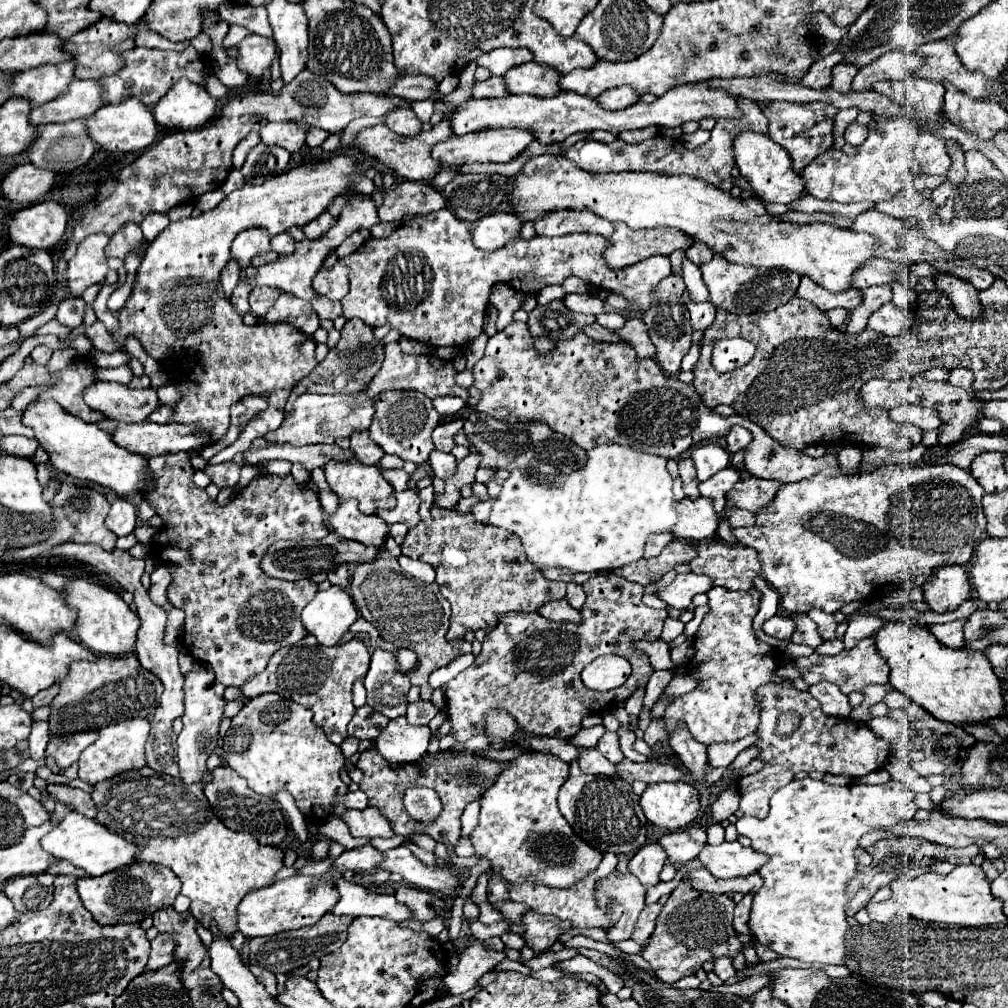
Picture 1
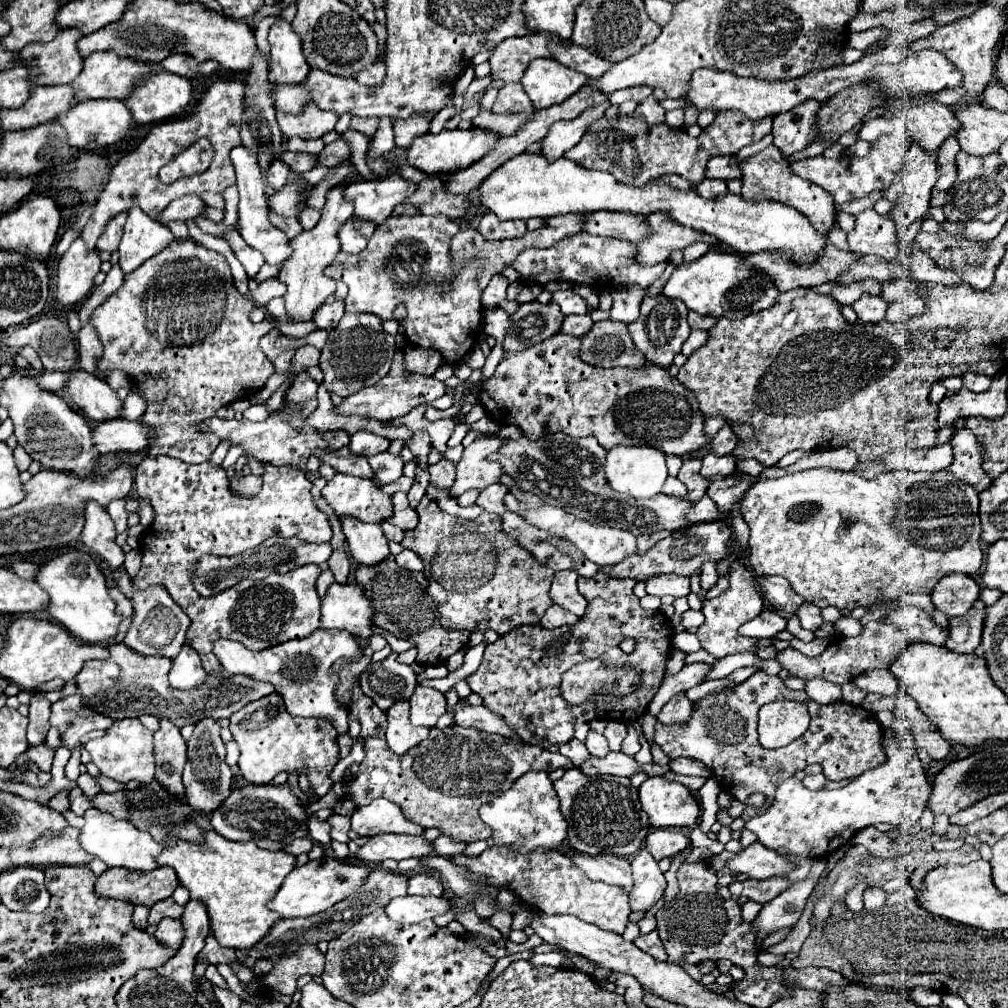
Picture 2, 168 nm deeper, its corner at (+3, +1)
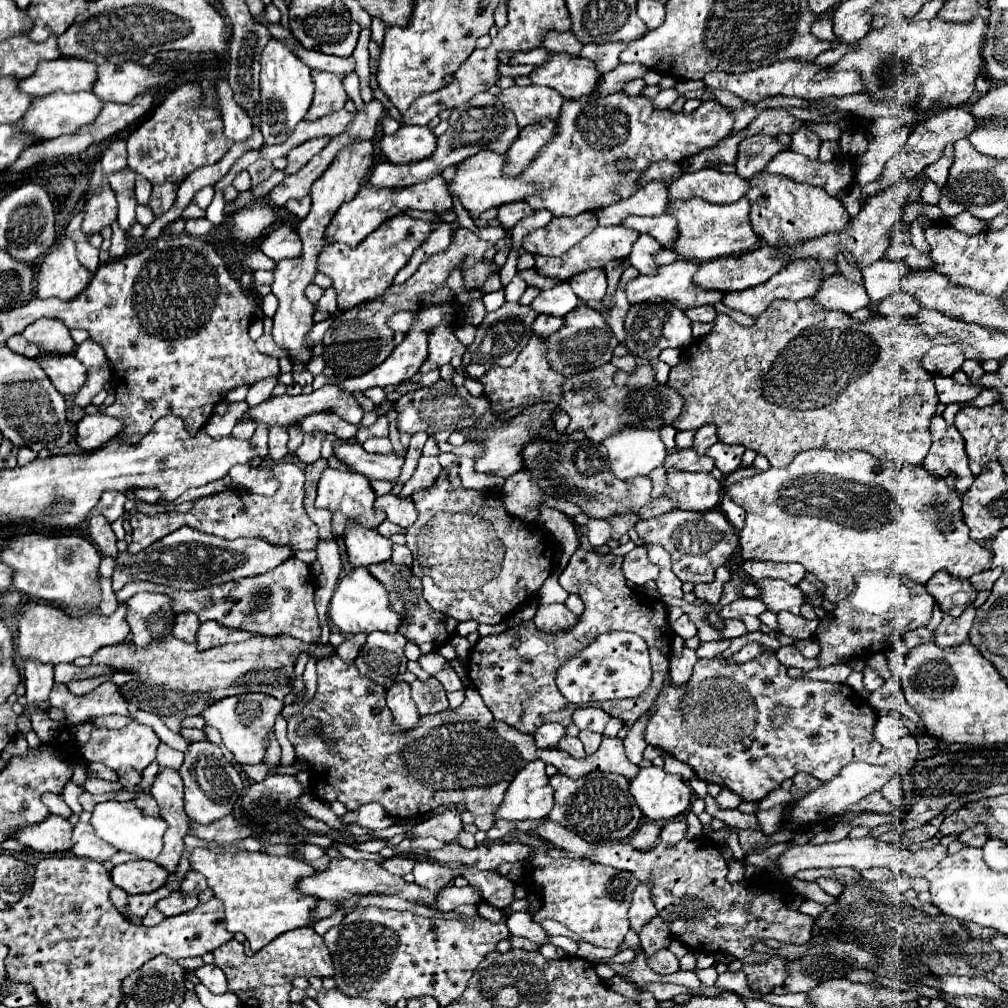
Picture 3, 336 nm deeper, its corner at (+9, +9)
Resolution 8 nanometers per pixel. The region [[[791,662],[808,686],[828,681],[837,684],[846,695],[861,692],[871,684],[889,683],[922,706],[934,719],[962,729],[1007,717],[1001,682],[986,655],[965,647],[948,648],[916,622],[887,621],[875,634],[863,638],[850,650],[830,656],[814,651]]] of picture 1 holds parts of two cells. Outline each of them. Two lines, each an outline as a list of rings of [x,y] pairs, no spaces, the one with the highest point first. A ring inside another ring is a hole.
[[[900,620],[887,621],[873,636],[880,655],[890,668],[889,684],[908,695],[934,719],[967,729],[1007,717],[1001,682],[983,652],[965,647],[948,648],[924,626],[912,621],[907,624]]]
[[[873,635],[860,640],[854,648],[842,650],[842,652],[835,655],[821,655],[814,651],[809,656],[794,658],[791,662],[800,671],[801,679],[808,686],[828,681],[837,684],[841,692],[846,695],[849,695],[851,692],[861,692],[863,688],[871,684],[881,685],[889,683],[890,668],[883,656],[880,655]]]

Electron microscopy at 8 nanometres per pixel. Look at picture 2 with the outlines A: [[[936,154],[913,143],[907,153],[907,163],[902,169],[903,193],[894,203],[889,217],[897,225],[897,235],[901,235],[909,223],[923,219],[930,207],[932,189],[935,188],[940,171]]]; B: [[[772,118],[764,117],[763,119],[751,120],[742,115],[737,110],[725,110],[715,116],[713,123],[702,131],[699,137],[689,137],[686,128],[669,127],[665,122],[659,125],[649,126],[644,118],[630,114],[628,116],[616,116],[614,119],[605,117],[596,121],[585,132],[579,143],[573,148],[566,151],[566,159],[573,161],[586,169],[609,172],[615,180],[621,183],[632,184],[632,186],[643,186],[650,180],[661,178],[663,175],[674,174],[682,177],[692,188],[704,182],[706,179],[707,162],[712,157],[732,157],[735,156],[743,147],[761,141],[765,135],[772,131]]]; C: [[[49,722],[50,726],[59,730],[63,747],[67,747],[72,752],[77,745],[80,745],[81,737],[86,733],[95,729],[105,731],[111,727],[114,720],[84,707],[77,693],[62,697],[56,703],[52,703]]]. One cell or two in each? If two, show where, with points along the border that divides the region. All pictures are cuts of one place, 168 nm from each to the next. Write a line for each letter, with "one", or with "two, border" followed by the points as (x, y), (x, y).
A: one
B: one
C: one

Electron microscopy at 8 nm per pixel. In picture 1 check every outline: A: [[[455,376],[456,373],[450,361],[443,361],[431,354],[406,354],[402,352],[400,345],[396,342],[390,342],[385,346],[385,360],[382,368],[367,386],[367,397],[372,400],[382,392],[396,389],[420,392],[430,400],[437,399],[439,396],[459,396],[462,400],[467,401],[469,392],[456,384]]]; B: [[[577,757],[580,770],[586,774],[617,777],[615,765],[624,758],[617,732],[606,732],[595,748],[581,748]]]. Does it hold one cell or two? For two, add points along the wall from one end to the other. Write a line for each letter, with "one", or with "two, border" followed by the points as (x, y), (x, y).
A: one
B: two, border (595, 746), (605, 756), (614, 765)

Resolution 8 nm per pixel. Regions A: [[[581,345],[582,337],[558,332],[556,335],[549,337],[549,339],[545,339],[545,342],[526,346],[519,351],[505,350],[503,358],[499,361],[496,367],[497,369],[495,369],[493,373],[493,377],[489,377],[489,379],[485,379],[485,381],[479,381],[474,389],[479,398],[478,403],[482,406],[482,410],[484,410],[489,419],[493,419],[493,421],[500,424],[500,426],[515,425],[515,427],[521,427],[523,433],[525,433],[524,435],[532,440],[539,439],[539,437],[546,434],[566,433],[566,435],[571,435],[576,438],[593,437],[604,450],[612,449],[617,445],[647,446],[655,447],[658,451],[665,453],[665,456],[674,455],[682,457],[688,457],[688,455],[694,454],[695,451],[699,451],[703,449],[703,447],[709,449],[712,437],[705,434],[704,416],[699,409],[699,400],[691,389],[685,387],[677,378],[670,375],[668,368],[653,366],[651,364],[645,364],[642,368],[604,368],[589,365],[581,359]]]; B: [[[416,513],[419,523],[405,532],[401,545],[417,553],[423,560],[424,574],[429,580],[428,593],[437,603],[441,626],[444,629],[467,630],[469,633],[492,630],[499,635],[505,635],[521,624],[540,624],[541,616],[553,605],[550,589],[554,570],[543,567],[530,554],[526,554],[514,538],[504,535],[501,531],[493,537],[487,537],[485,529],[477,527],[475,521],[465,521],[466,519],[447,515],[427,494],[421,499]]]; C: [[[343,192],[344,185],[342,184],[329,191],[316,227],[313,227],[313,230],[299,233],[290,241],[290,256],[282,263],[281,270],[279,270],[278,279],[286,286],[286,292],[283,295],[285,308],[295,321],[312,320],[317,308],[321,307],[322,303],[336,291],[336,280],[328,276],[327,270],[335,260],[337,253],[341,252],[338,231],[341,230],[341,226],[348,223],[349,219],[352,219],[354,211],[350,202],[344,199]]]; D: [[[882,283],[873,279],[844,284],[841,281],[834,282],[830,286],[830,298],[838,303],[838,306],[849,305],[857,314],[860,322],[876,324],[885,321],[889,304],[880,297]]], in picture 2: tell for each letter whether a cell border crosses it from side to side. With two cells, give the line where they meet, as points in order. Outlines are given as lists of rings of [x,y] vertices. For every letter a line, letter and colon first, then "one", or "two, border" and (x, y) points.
A: one
B: one
C: one
D: two, border (879, 296), (865, 293), (852, 306)

